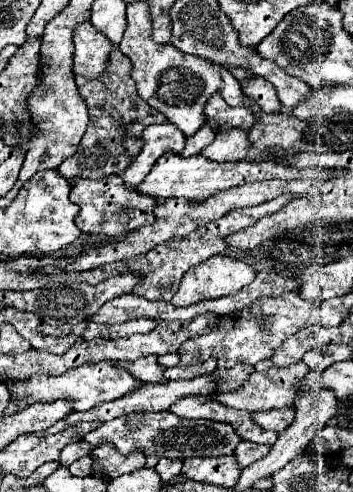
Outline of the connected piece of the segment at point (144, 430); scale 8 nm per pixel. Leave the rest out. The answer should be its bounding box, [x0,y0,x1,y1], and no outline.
[84,411,180,453]

